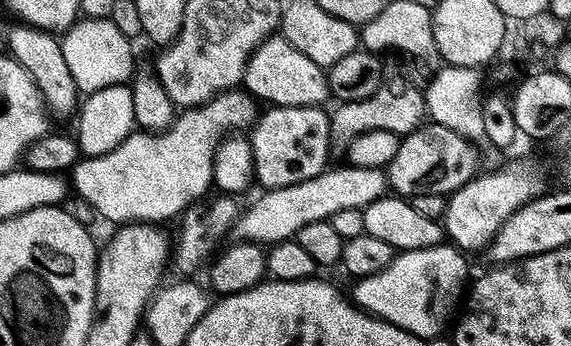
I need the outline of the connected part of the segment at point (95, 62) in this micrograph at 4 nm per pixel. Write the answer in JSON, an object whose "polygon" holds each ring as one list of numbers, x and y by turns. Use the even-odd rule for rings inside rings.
{"polygon":[[81,18,61,38,63,57,79,92,90,94,108,86,125,84,134,73,131,40,110,18]]}

